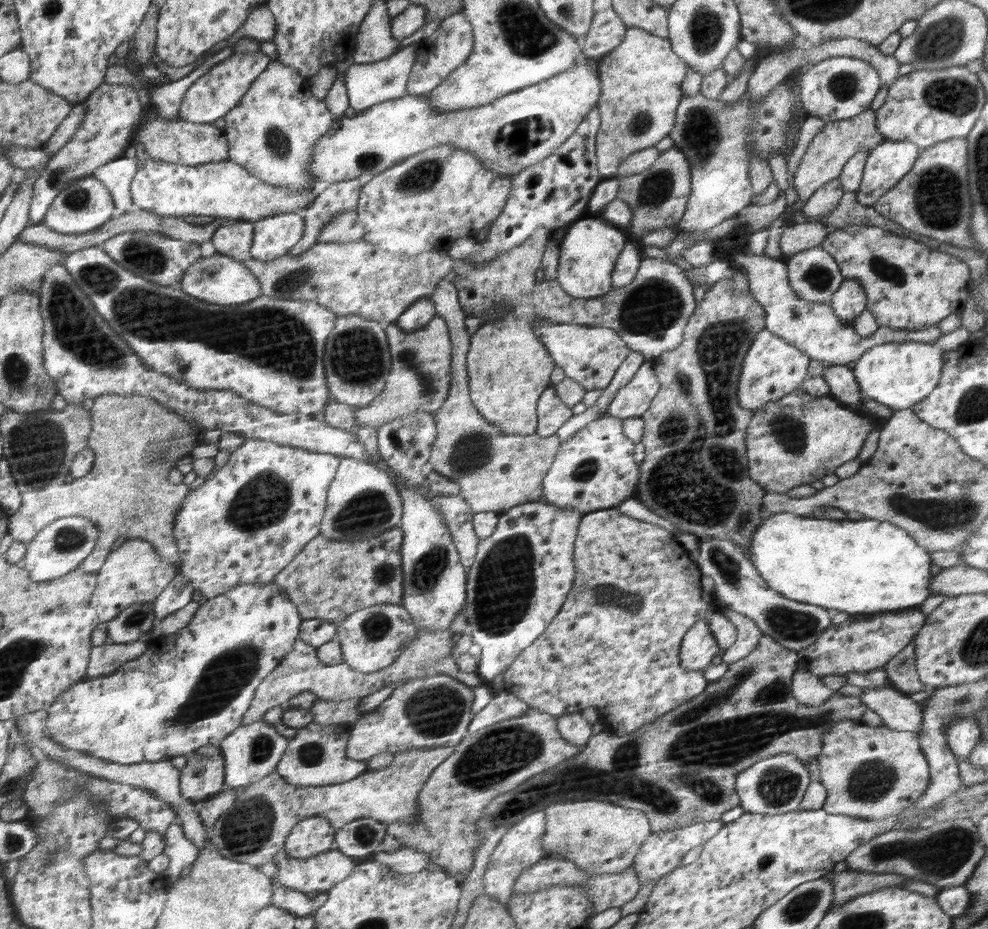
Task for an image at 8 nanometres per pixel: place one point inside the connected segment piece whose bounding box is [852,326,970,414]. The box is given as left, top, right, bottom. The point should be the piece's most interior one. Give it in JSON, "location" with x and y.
{"location":[898,375]}

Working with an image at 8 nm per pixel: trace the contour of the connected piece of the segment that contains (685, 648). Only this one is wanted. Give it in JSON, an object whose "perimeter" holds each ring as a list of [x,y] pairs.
{"perimeter":[[[702,618],[682,639],[680,649],[680,666],[684,670],[696,670],[704,673],[716,662],[720,644],[710,630],[710,618]]]}

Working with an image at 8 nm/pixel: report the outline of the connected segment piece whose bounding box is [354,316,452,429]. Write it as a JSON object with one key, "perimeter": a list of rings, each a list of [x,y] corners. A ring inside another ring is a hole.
{"perimeter":[[[436,316],[428,325],[412,332],[402,331],[396,321],[385,324],[384,329],[388,334],[392,369],[386,378],[385,390],[370,405],[355,409],[355,424],[361,428],[376,429],[400,416],[412,414],[414,410],[435,414],[442,408],[450,392],[452,345],[446,320]]]}

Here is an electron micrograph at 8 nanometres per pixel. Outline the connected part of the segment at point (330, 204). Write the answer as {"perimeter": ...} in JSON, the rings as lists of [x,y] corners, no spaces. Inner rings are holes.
{"perimeter":[[[364,173],[360,177],[332,183],[320,192],[314,198],[314,202],[303,211],[306,223],[305,234],[302,234],[301,240],[290,249],[289,254],[298,256],[306,252],[308,248],[316,244],[320,229],[328,223],[330,218],[338,213],[356,209],[360,190],[366,182],[368,182],[368,177],[367,173]]]}

